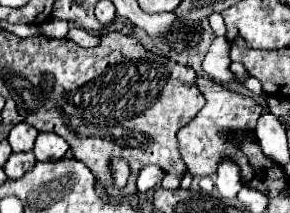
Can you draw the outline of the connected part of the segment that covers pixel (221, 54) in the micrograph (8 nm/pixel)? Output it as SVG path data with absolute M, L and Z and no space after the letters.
M215 37L203 59L203 71L219 83L233 81L233 73L229 71L229 63L231 63L229 49L231 43L225 37Z

